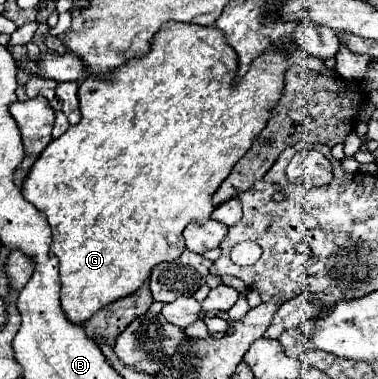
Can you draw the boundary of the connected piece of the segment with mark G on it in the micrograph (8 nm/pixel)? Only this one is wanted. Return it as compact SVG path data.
M166 22L162 26L162 30L158 30L154 42L152 42L152 50L140 58L140 60L132 60L126 66L118 68L114 72L114 80L96 80L96 78L88 78L80 84L78 90L78 98L80 98L80 110L82 110L82 120L76 126L70 126L60 138L52 140L50 146L40 154L40 158L36 160L36 164L32 166L26 182L24 182L24 198L30 204L36 204L36 208L40 212L46 214L50 226L52 226L52 246L50 246L50 254L58 256L60 260L60 280L62 280L62 308L66 312L66 316L70 320L74 320L76 324L86 322L88 318L92 318L98 310L102 310L104 306L108 306L110 302L124 298L132 292L136 292L144 280L150 276L152 268L160 262L172 262L174 258L178 258L178 254L182 254L186 250L184 246L184 238L182 232L190 222L202 224L210 218L212 214L212 196L218 190L218 186L222 184L222 180L230 174L230 170L234 168L234 164L250 150L250 146L254 144L254 140L258 138L260 130L264 130L268 118L270 118L270 110L274 108L274 104L282 98L282 88L284 88L284 74L290 66L294 64L302 64L306 68L312 70L324 70L324 62L320 58L314 58L310 54L306 54L306 50L298 48L298 50L282 50L278 44L274 44L272 48L266 50L266 54L258 56L252 64L250 64L250 72L244 74L240 78L240 82L236 84L236 72L238 72L238 56L234 52L234 48L230 48L230 44L226 42L224 34L220 30L216 30L214 26L198 26L198 24L184 24L184 22Z

